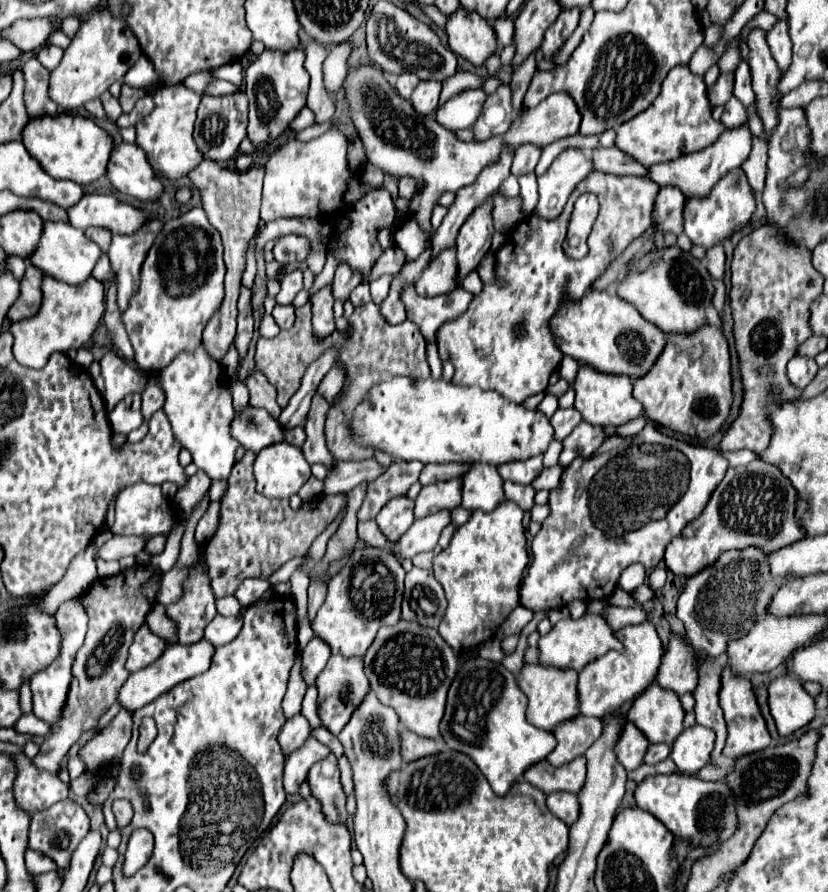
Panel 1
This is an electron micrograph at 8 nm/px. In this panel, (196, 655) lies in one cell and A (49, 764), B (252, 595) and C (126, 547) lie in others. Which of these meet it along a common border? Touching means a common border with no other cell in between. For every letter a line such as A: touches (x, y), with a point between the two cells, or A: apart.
A: touches (120, 687)
B: apart
C: apart

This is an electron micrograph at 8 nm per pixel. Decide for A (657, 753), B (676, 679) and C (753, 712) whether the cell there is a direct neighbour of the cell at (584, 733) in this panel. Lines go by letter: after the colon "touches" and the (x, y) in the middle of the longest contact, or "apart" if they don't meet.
A: apart
B: apart
C: apart

